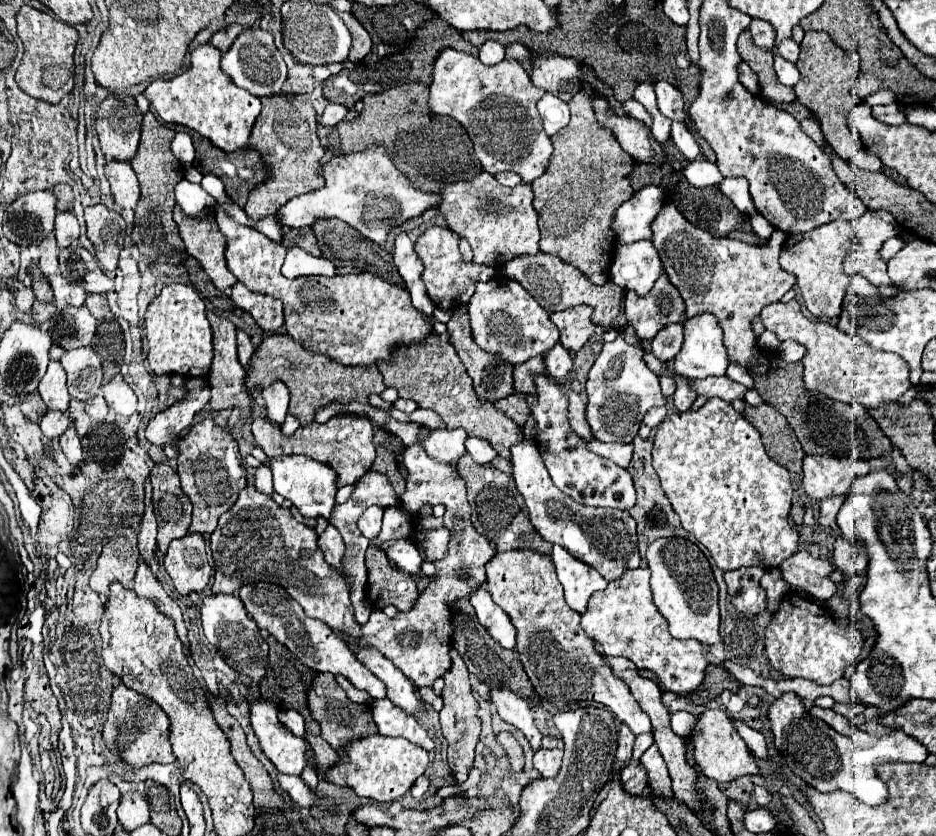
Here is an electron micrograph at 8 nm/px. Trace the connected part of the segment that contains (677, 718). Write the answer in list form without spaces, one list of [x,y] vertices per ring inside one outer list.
[[[674,712],[672,714],[672,730],[682,738],[690,734],[690,730],[694,728],[694,722],[696,722],[696,716],[692,716],[690,712]]]

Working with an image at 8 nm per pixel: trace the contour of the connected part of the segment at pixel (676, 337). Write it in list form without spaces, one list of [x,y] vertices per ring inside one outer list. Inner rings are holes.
[[[670,324],[666,330],[658,332],[652,340],[652,354],[660,362],[668,362],[682,348],[682,324]]]

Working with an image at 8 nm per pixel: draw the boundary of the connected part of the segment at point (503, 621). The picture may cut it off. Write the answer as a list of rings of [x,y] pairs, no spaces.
[[[482,588],[474,598],[470,598],[470,604],[476,610],[478,622],[488,630],[488,634],[502,646],[502,648],[514,648],[516,646],[516,628],[510,622],[510,616],[492,602],[492,596]]]

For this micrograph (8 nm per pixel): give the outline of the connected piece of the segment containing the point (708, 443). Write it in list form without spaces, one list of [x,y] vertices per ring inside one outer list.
[[[708,398],[698,410],[668,416],[654,434],[652,466],[666,498],[680,516],[682,528],[694,534],[696,540],[710,550],[718,568],[734,570],[742,566],[760,566],[770,570],[796,554],[798,532],[788,522],[792,502],[790,472],[768,458],[758,430],[740,416],[732,404],[722,398]]]

